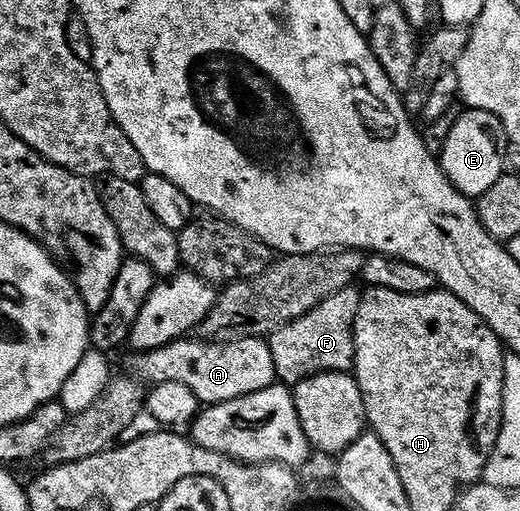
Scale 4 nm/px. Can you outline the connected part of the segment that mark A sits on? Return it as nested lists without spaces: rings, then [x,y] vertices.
[[[248,338],[238,342],[212,344],[204,340],[172,342],[158,350],[134,353],[129,366],[132,377],[142,384],[184,384],[195,392],[198,403],[216,404],[227,400],[239,400],[255,392],[263,392],[278,381],[275,360],[271,356],[268,341]]]

